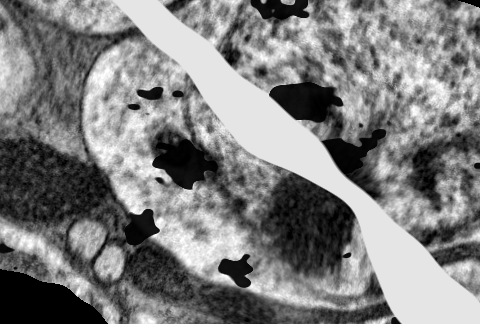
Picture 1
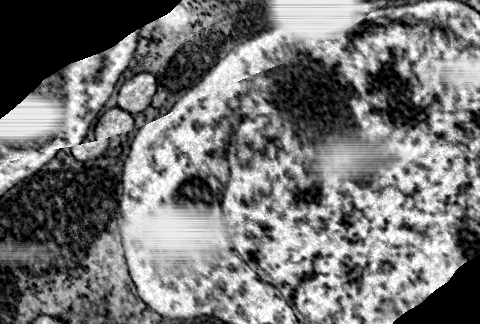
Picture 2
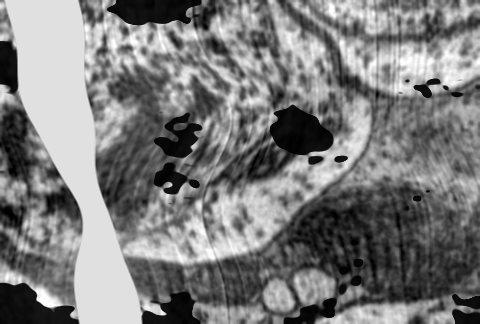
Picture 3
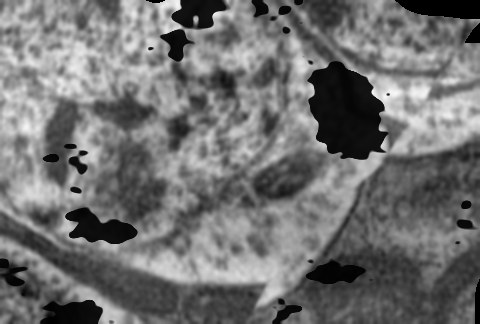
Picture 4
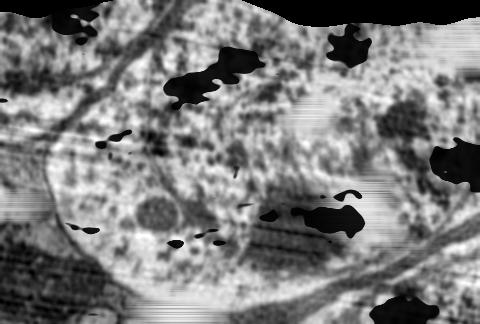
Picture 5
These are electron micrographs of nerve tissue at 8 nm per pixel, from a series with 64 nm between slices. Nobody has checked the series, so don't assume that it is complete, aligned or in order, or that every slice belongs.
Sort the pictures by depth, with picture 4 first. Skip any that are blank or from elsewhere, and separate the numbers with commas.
4, 3, 2, 1, 5

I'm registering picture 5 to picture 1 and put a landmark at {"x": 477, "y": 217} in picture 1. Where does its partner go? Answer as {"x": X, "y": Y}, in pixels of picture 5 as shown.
{"x": 446, "y": 210}

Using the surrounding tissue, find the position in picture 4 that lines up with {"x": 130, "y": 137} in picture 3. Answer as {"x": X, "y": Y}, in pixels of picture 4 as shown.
{"x": 111, "y": 156}

